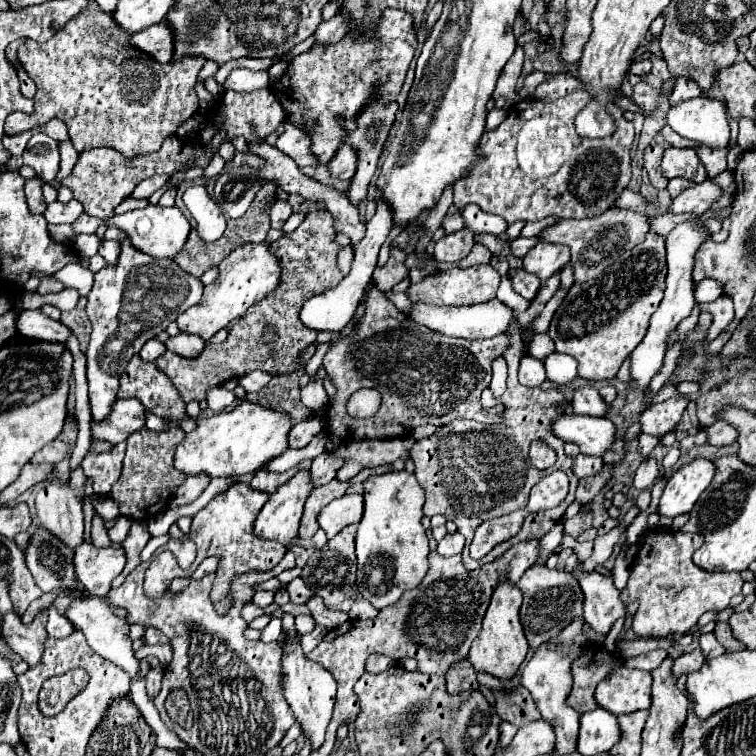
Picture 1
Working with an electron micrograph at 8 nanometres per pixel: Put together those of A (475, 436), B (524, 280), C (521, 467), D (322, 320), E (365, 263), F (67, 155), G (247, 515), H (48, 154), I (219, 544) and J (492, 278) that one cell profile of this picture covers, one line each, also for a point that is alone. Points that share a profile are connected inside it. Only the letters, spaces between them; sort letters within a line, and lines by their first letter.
A C
B
D E
F
G I
H
J

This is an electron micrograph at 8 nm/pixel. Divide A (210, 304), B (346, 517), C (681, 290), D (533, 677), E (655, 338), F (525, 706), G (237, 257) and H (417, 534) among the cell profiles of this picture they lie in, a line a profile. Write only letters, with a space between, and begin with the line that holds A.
A G
B
C E
D
F
H

